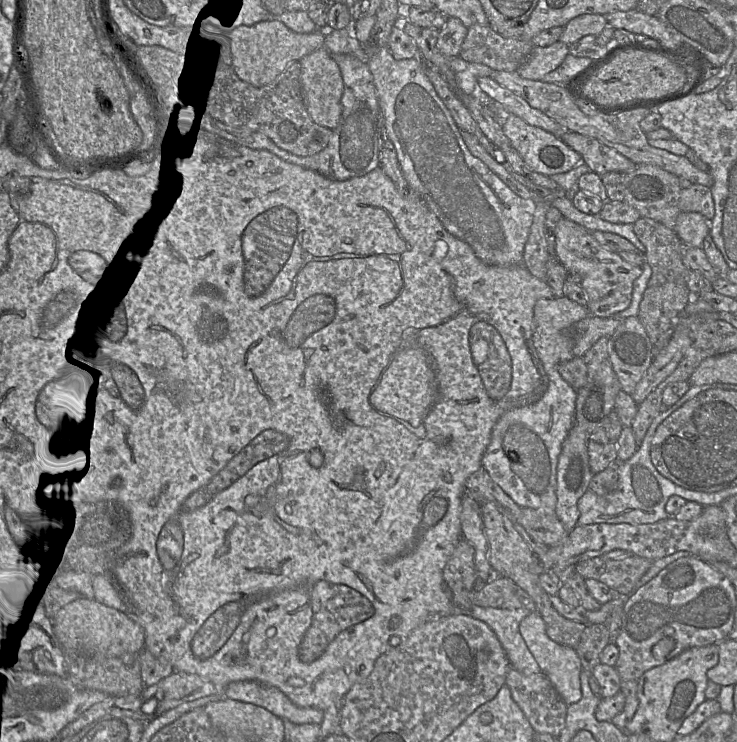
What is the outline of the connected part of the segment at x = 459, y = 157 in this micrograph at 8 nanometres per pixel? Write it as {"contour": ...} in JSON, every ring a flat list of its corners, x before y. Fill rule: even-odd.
{"contour":[[325,28,324,46,331,54,349,54,362,62,367,62,383,111,387,136,395,147,403,176,409,188,424,200,444,228,469,244,475,255,486,264,496,266,522,264,536,203,532,199,524,199,515,194,485,163,471,154,463,140,461,130,426,74,426,67,429,64,421,56,395,60,388,47,367,55,365,46,348,28,340,30]]}

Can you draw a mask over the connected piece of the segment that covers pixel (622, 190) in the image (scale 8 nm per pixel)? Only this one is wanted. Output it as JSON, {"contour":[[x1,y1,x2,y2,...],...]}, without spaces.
{"contour":[[636,165,630,172,606,172,600,175,610,201,627,203,633,206,641,217,654,219,672,230,680,213,698,212,709,222,714,218,715,205,710,187,693,184,689,188,684,188,679,177,658,166]]}

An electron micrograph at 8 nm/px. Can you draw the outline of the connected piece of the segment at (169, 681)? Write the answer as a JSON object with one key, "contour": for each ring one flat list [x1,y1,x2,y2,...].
{"contour":[[173,671,157,684,144,687,144,705,137,712,144,715,144,723,147,723,184,702,215,693,214,685,200,676]]}

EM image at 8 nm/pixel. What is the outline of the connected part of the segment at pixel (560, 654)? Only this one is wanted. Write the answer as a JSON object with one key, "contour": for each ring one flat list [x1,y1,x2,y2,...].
{"contour":[[537,611,531,612,520,622,519,632,541,672,548,677,563,701,567,705,578,702,582,697,580,673,583,668,576,650,551,640,546,633,545,623]]}

